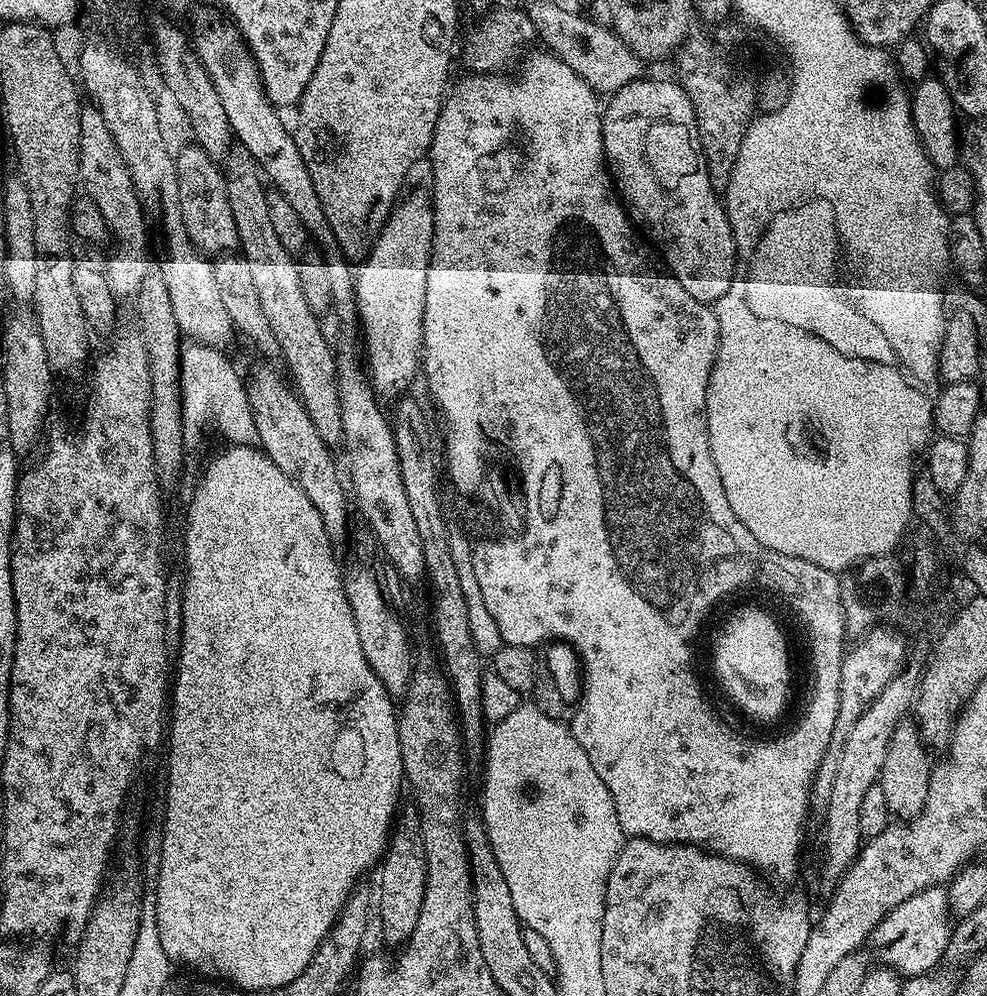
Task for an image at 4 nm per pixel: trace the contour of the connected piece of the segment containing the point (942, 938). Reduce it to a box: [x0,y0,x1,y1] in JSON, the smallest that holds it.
[870,887,953,978]

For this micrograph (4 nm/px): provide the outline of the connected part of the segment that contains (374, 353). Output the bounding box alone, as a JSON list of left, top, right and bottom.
[354,192,436,401]

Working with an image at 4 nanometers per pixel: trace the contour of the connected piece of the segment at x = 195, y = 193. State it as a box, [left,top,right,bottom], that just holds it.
[174,142,240,254]

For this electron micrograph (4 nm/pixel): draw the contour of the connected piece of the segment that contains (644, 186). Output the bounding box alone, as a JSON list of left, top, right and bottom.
[602,78,738,306]

